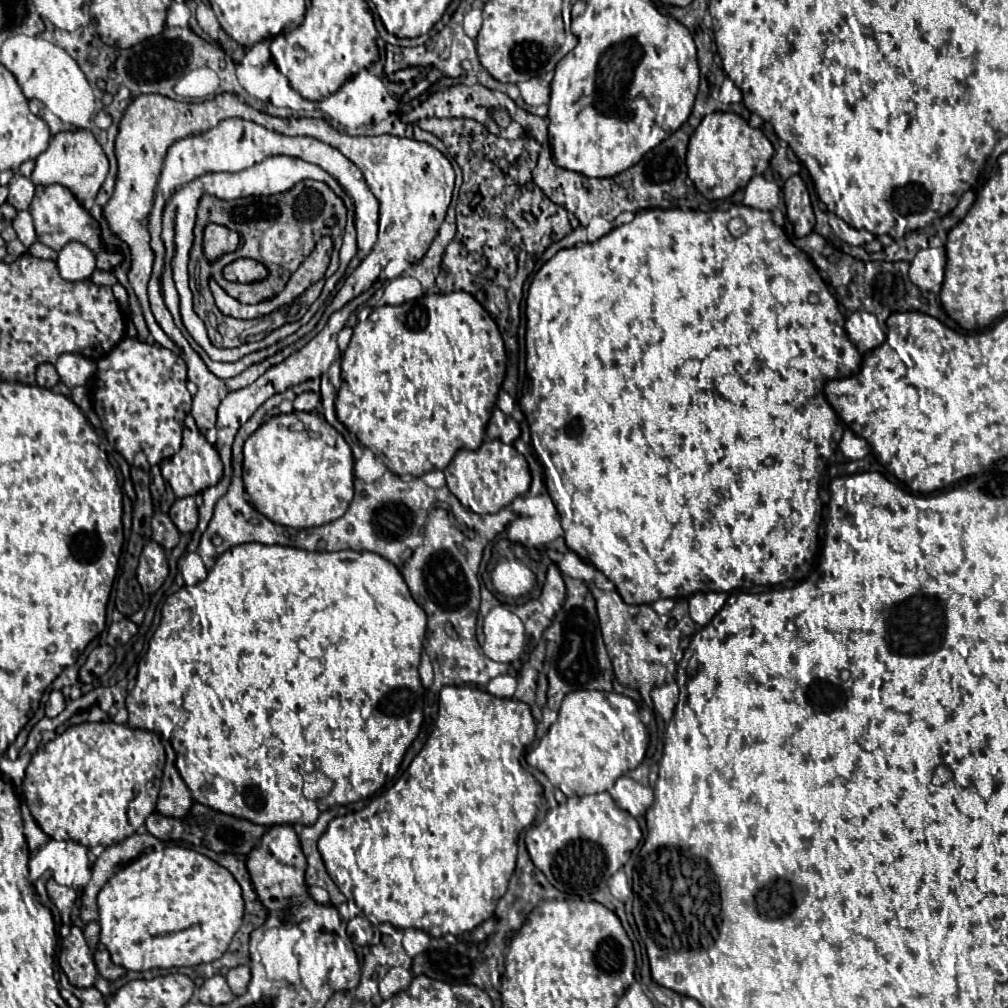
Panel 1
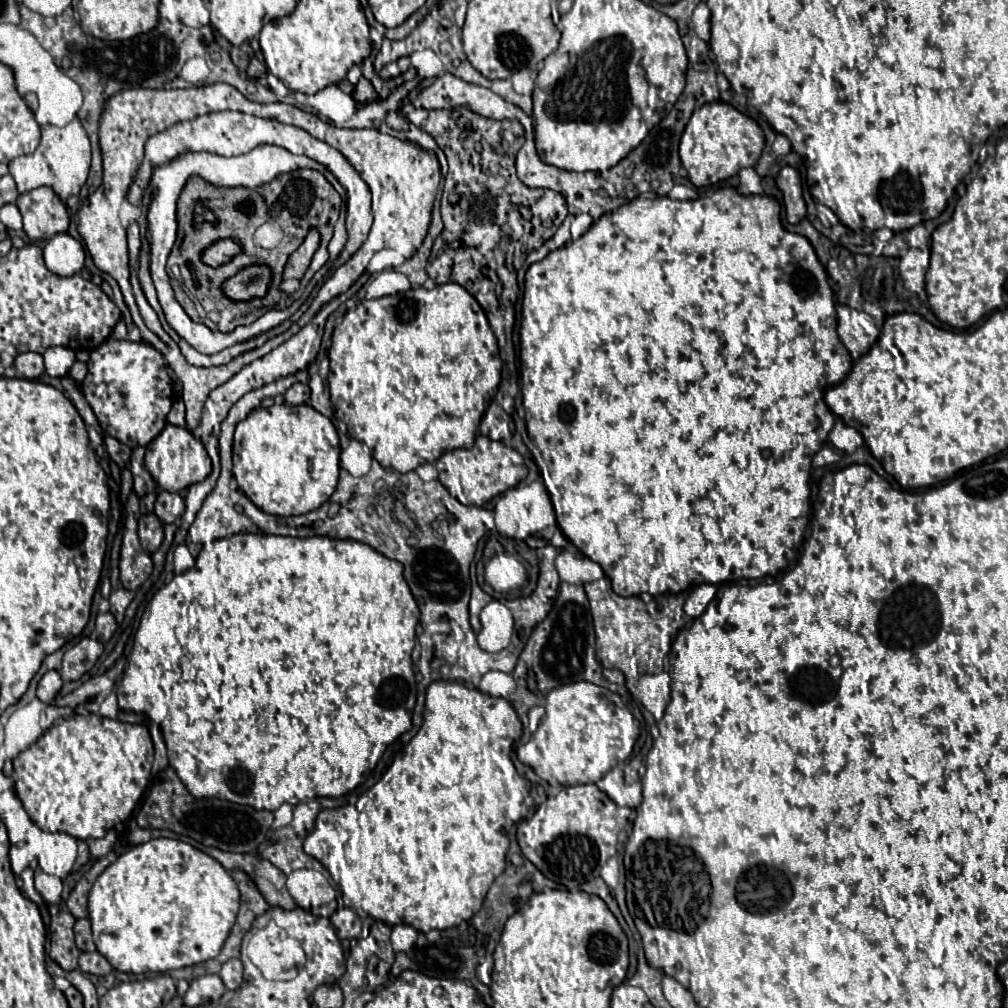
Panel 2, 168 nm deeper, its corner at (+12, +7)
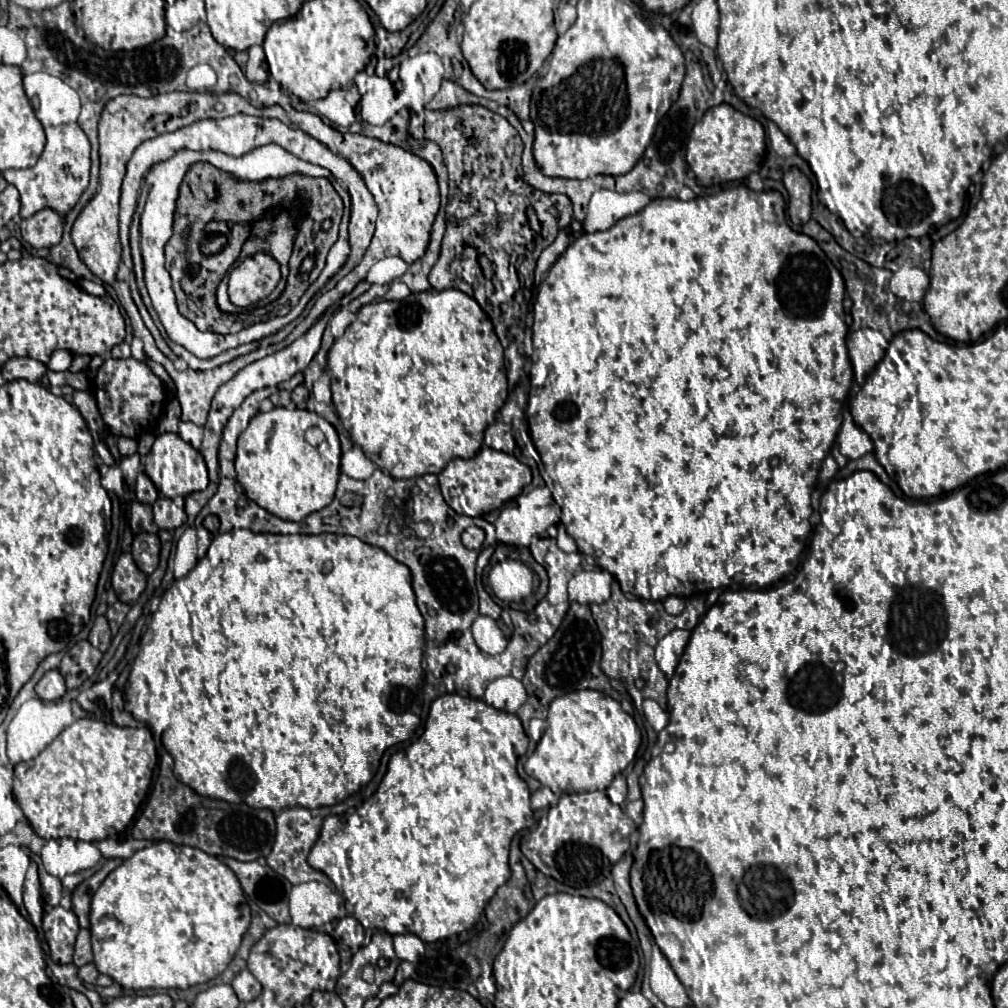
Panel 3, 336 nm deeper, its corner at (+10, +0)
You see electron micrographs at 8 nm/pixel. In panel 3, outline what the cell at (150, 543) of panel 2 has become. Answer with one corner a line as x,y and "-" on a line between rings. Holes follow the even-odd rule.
140,533
134,537
132,543
132,557
138,569
146,575
150,575
158,567
158,555
160,555
160,539
154,533

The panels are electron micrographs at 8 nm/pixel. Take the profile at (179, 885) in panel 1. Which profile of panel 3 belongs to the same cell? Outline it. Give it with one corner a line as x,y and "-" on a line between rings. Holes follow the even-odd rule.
160,841
154,843
146,849
136,851
132,857
124,859
98,887
98,891
92,897
92,907
90,907
90,933
92,933
92,949
94,949
94,965
100,973
112,977
116,983
120,983
126,989
188,989
198,983
206,983
214,977
218,977
234,959
238,953
238,947
242,943
242,935
246,933
250,925
250,907
246,903
244,891
240,887
240,881
236,879
236,873
222,863
220,859
200,851
198,847
188,847
188,845
176,845
170,841

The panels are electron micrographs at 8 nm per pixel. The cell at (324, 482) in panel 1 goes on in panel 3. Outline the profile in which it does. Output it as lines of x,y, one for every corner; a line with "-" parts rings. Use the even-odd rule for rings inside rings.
274,407
268,413
256,413
238,437
236,473
246,495
262,509
284,521
302,521
334,499
340,477
340,455
338,433
324,417
308,409
-
310,427
318,427
324,433
326,439
322,445
312,447
306,443
304,433

